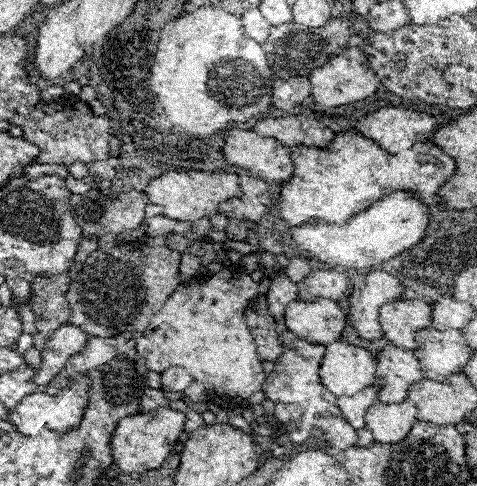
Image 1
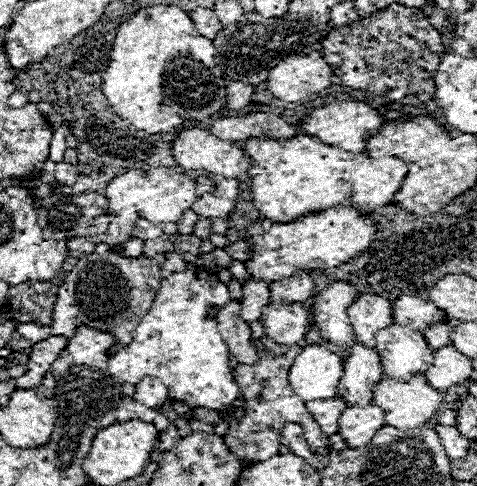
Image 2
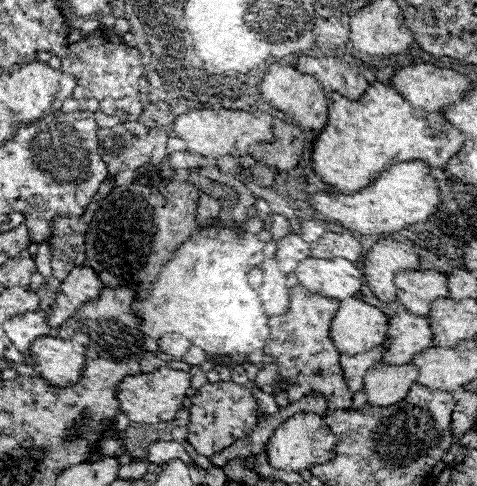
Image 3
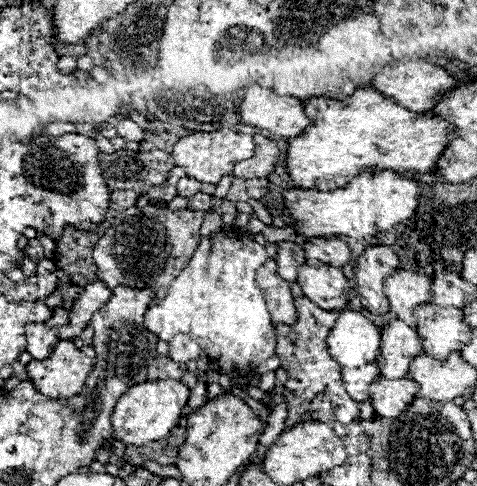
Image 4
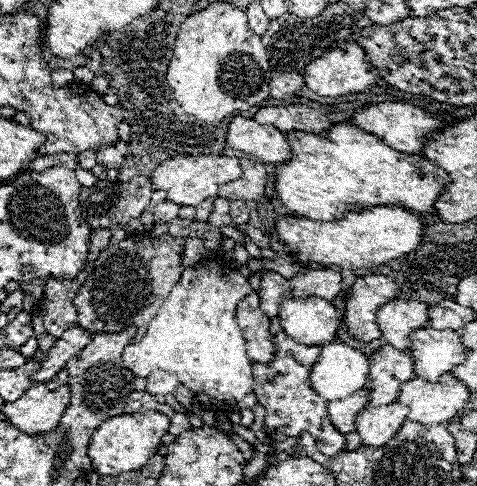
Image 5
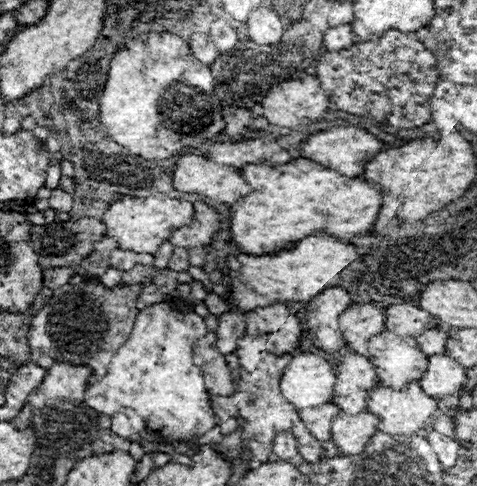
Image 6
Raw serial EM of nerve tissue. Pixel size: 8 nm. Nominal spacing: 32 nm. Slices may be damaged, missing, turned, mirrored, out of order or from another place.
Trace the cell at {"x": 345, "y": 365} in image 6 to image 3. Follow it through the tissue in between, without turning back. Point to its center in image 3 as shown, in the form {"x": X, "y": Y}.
{"x": 407, "y": 334}

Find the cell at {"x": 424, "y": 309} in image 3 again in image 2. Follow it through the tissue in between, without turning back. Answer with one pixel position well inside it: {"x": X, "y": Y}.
{"x": 370, "y": 313}

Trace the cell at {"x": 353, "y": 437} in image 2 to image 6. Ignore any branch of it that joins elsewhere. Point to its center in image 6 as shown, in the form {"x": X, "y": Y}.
{"x": 352, "y": 433}

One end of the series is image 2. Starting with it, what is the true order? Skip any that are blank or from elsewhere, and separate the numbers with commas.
2, 6, 4, 5, 1, 3

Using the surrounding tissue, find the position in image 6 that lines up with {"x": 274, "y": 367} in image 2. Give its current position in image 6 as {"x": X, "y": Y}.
{"x": 264, "y": 375}

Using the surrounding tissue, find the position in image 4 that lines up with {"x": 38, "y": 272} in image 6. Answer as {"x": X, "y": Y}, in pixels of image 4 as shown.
{"x": 105, "y": 194}

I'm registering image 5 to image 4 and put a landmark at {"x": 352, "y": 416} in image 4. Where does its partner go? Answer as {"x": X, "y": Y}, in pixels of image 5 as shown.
{"x": 337, "y": 448}

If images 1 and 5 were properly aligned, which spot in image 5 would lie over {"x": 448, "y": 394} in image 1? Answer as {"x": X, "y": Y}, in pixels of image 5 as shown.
{"x": 442, "y": 393}

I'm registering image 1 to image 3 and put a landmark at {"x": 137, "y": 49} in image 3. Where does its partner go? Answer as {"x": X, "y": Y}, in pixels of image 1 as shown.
{"x": 106, "y": 113}

